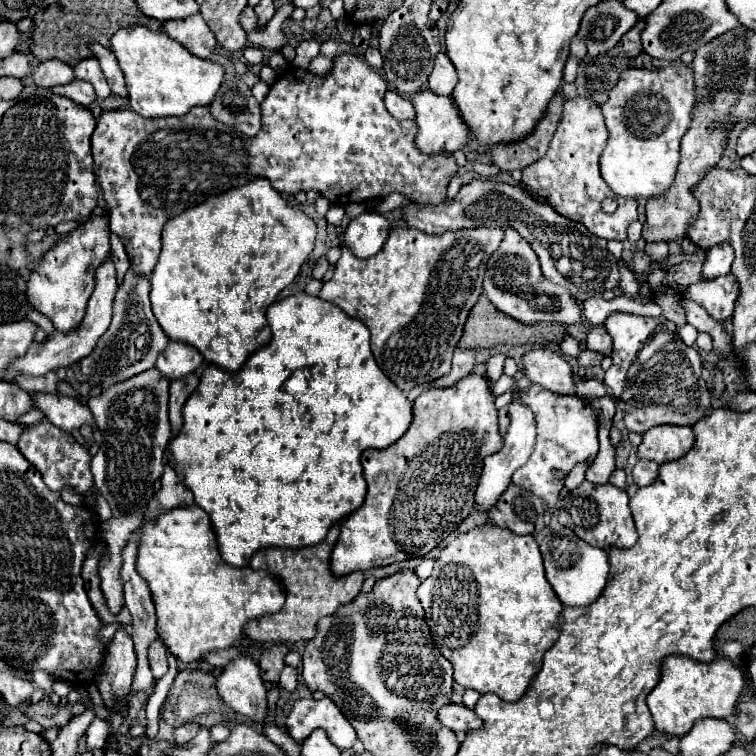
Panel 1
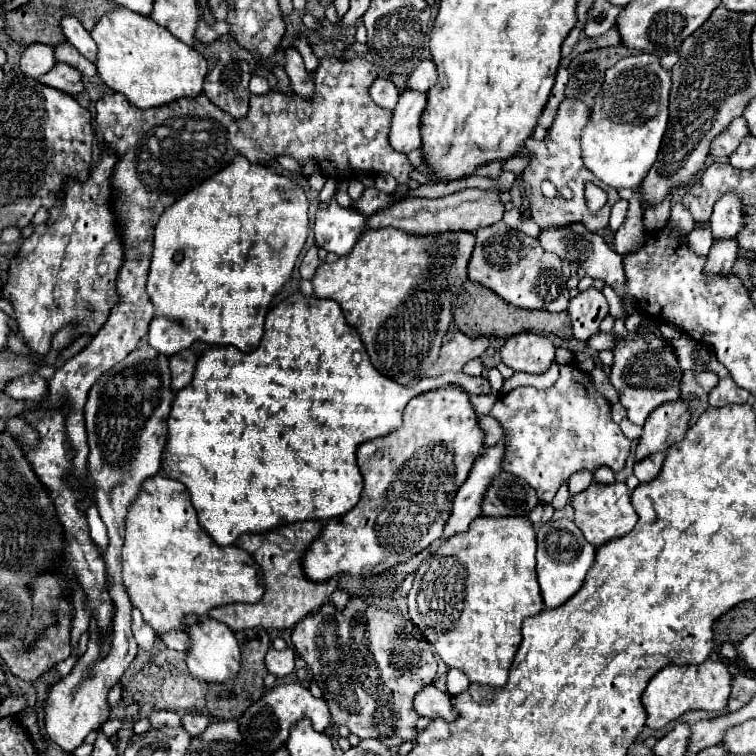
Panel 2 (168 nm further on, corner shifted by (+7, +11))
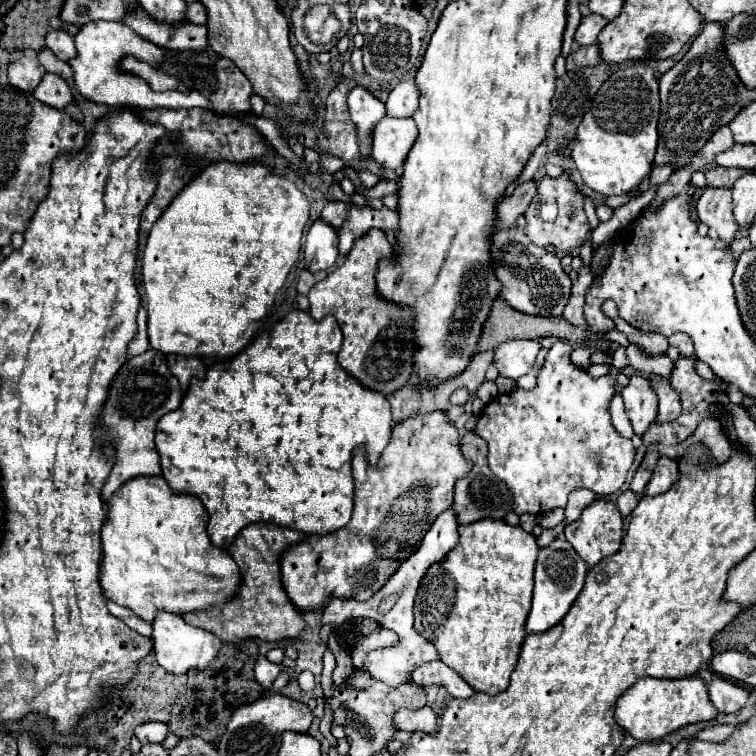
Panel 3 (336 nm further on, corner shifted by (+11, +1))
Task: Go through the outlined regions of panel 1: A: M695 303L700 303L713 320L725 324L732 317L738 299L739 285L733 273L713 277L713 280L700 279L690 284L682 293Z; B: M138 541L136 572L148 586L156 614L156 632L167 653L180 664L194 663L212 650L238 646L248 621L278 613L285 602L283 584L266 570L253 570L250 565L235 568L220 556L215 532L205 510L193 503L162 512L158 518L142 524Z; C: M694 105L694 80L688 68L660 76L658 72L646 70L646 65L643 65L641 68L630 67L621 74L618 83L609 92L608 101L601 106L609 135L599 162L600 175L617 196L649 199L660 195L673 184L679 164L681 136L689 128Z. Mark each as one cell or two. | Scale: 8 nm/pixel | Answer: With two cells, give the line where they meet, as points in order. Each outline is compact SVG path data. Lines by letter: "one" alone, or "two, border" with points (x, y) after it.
A: one
B: one
C: one

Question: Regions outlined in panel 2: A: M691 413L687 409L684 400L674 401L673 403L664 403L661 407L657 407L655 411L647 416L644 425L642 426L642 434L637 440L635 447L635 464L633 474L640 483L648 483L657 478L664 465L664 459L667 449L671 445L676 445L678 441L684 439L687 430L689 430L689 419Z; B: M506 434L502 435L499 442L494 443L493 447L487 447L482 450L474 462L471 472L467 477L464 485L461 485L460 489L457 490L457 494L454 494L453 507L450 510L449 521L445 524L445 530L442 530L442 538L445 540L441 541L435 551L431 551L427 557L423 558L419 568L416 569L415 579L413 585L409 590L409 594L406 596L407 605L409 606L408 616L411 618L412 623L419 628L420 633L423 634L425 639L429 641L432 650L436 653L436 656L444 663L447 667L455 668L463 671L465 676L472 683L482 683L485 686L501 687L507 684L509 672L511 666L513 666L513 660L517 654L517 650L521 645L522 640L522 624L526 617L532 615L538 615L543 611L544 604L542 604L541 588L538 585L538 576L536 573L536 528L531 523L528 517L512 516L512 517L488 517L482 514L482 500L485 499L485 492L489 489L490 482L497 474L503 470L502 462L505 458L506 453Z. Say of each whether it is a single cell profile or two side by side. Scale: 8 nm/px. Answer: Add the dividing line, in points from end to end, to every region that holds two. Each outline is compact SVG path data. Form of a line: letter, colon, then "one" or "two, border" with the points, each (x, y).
A: two, border (665, 452), (658, 451), (635, 462)
B: two, border (481, 514), (468, 525), (467, 529), (445, 539)

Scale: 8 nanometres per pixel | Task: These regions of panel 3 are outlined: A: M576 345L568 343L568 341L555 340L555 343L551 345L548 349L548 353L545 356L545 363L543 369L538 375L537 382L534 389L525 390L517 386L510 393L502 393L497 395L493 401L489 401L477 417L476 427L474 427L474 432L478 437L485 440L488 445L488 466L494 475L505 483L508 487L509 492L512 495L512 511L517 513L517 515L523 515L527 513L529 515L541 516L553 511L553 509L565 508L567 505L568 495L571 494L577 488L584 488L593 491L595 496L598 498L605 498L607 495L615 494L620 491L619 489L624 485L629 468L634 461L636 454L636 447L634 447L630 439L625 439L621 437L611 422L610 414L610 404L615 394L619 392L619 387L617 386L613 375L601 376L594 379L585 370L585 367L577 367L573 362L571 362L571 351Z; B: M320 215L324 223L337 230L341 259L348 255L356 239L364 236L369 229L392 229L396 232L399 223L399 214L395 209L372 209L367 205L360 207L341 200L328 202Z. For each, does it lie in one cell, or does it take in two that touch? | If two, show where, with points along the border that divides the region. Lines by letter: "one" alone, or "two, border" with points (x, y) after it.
A: one
B: two, border (349, 204), (344, 221), (337, 230)

